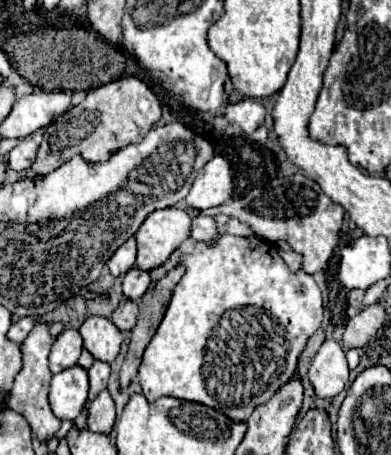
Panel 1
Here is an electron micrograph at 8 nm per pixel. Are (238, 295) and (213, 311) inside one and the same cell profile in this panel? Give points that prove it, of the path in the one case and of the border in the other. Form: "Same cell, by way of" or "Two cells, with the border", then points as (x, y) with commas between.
Same cell, by way of (225, 304)

